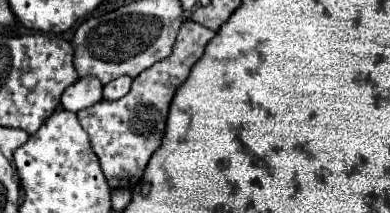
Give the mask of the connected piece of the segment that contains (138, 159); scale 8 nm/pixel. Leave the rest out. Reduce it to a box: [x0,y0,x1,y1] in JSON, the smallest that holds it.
[78,19,216,189]

